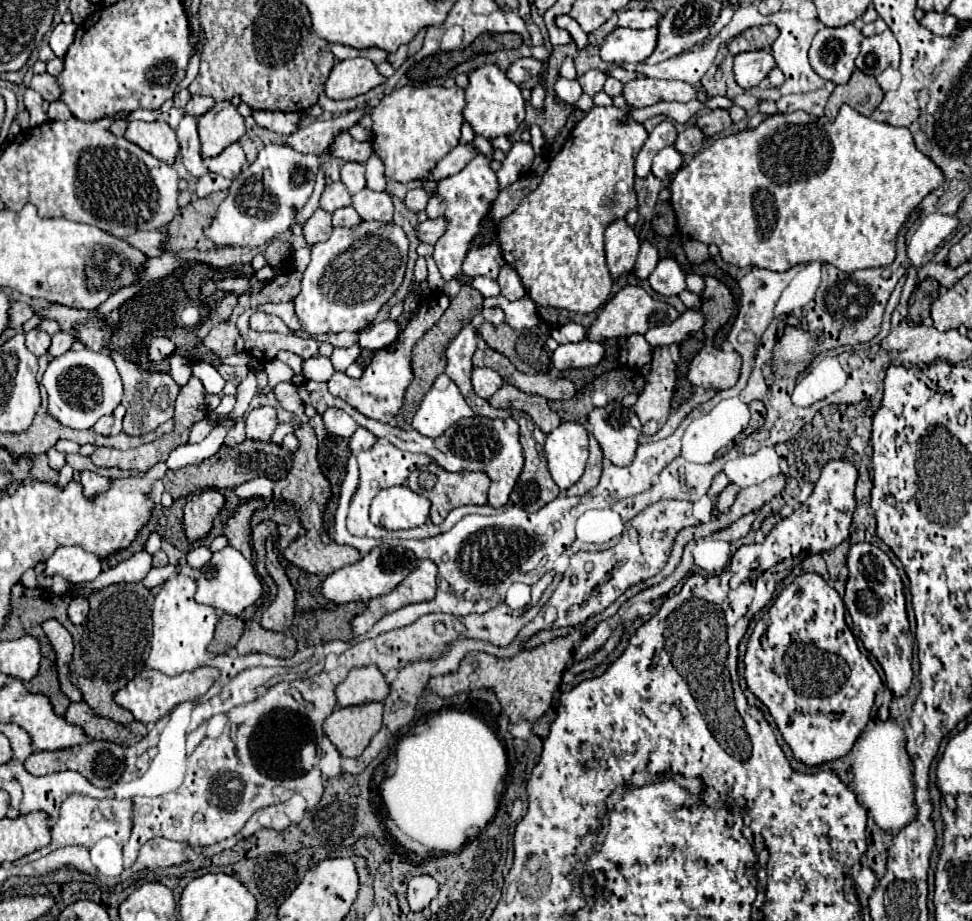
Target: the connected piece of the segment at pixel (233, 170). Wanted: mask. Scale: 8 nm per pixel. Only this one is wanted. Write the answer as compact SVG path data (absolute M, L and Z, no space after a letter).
M230 144L228 148L222 150L222 154L214 156L214 158L208 158L206 166L208 166L210 172L216 172L216 174L232 180L240 174L244 162L246 162L246 156L244 156L242 148L238 144Z

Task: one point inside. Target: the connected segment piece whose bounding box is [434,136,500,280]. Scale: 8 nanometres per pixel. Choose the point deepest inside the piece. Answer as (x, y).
(469, 195)

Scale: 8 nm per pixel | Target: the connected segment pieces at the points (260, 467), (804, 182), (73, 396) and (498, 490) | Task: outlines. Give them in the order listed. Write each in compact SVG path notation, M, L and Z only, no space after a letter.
M244 440L242 444L230 448L222 446L216 456L196 464L196 466L184 466L180 470L168 470L162 478L166 492L178 500L182 496L194 494L204 488L236 488L252 478L268 476L270 480L282 480L286 476L286 470L292 468L292 454L288 448L272 444L272 442L260 442L260 440Z
M842 106L834 122L818 124L818 120L806 112L792 112L792 114L774 114L766 118L756 128L744 128L736 134L724 136L714 140L706 150L698 152L686 166L678 170L674 176L670 190L672 190L672 208L676 212L678 228L684 236L690 236L694 240L700 240L704 244L716 244L720 248L720 256L724 262L746 268L748 264L754 268L768 268L772 272L786 272L796 264L804 262L826 262L836 266L842 272L854 272L860 268L874 268L874 266L890 266L896 256L896 236L902 224L906 222L906 216L922 202L926 194L930 194L934 188L938 188L944 182L944 176L936 164L926 158L912 140L912 134L908 128L896 128L886 122L876 122L868 116L858 114L850 106Z
M90 348L68 350L54 358L42 376L42 386L48 392L48 412L68 428L92 428L104 414L112 414L122 402L122 380L114 360Z
M308 380L308 382L298 386L298 394L300 394L302 402L314 406L314 410L318 414L322 414L330 406L342 408L356 420L356 424L370 430L376 438L386 438L396 448L402 448L402 450L408 450L408 452L428 454L430 458L434 458L434 462L438 466L442 466L448 472L460 472L460 470L482 470L482 472L486 472L488 478L492 480L492 486L488 490L488 504L494 506L494 508L500 508L508 502L508 496L510 496L510 492L512 492L512 488L514 488L514 484L516 484L516 480L522 472L524 456L522 456L522 446L518 442L518 424L514 422L514 418L494 418L492 420L492 418L486 418L486 416L472 416L468 420L456 422L442 436L432 440L432 438L420 436L416 430L400 430L392 424L382 424L378 420L372 420L372 418L360 414L356 408L352 408L346 402L342 402L340 398L332 396L324 382Z

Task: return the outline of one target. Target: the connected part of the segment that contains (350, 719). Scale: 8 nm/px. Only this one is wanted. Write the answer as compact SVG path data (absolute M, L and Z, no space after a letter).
M382 702L336 708L324 720L324 732L342 756L356 758L382 726Z

